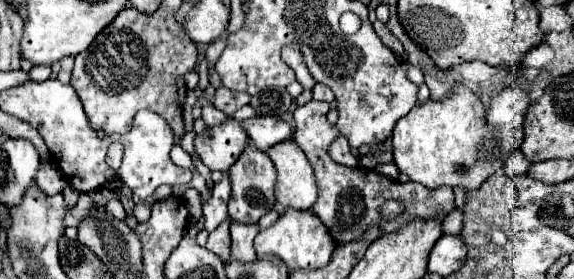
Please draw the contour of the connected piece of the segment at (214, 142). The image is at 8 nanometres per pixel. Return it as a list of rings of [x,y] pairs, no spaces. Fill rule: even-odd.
[[[228,118],[222,124],[206,128],[204,134],[194,138],[194,148],[200,160],[214,172],[226,172],[248,146],[246,132],[238,120]]]

